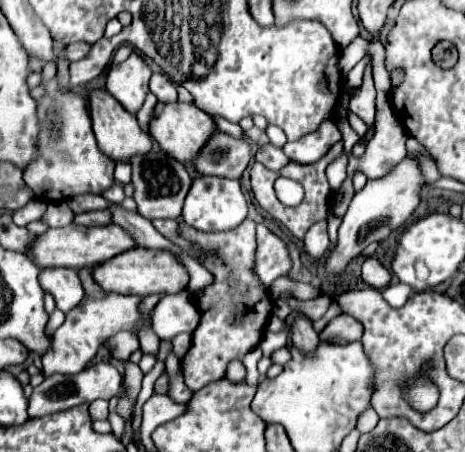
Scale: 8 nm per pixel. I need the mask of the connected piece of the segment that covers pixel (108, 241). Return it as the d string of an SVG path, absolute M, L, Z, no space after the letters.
M70 223L60 229L48 229L44 235L36 237L36 241L32 245L32 259L40 269L42 267L82 269L82 267L96 267L98 263L104 263L134 247L138 247L138 243L120 225L110 223L110 225L102 225L102 227L78 227L78 225Z

